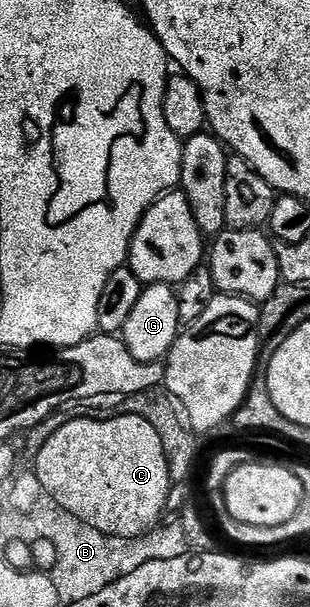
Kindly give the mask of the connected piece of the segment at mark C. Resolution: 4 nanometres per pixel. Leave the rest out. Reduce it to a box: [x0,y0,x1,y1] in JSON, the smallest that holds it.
[32,414,171,539]

